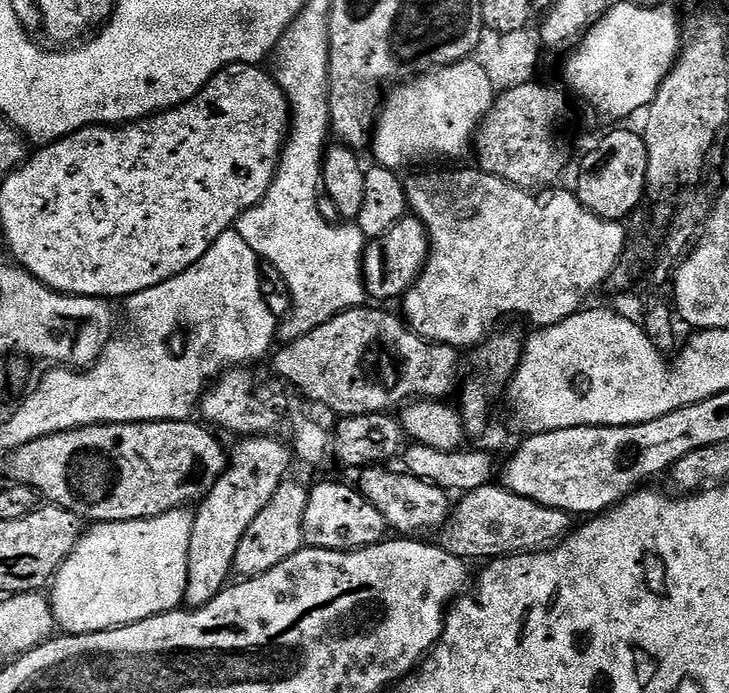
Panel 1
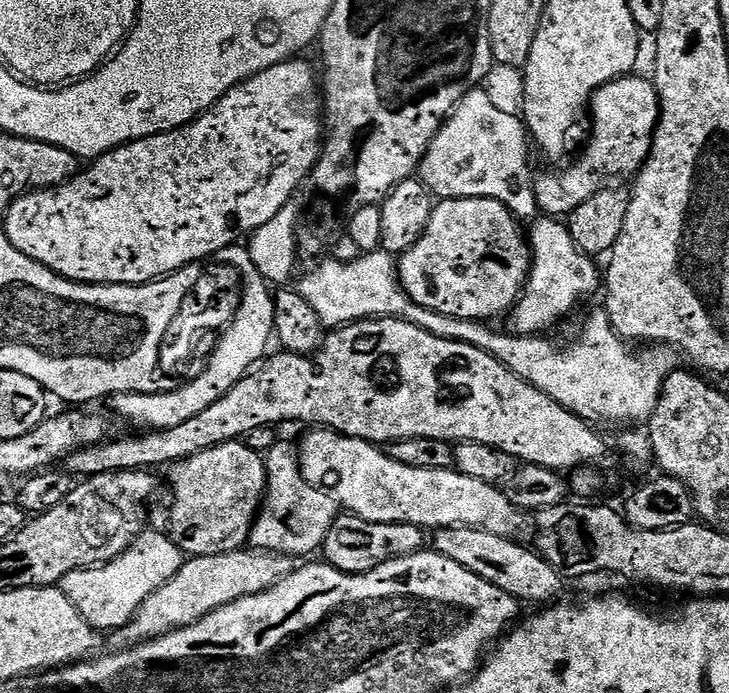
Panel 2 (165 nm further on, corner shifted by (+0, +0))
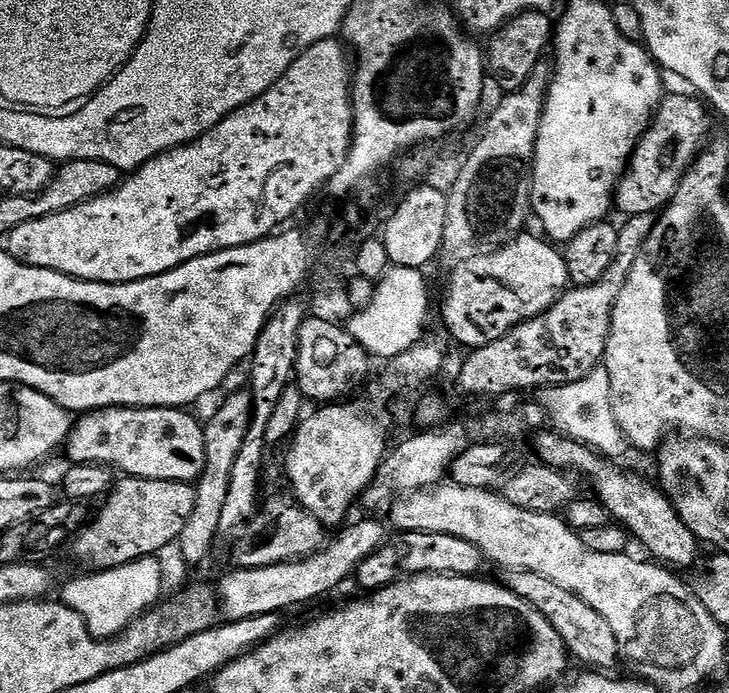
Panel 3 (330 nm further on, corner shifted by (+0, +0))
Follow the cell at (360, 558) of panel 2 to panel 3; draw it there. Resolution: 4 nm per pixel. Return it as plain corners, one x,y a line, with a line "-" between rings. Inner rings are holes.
397,531
396,537
385,539
384,544
366,562
362,562
354,573
357,580
367,590
384,588
401,578
421,576
427,572
447,576
476,576
482,557
480,551
466,538
454,538
454,534
434,534
433,532

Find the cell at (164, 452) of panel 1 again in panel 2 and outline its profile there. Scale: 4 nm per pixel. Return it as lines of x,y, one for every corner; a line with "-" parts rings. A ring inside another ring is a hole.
231,440
179,461
171,472
176,497
168,512
168,539
188,558
241,551
262,508
264,456
250,450
247,443

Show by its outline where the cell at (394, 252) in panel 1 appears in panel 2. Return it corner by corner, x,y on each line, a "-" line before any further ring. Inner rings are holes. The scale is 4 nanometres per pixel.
470,197
458,198
457,200
443,200
435,205
430,214
430,222
426,226
426,230
422,234
422,238
418,238
418,242
414,242
414,246
410,246
410,250
399,253
398,256
398,275
400,278
400,286
406,290
406,294
418,306
434,310
443,316
453,316
456,320
478,320
481,322
491,321
491,316
500,316
516,307
516,301
520,298
520,293
524,290
524,285
528,282
528,271
532,269
532,250
526,243
526,232
522,229
521,221
512,215
510,209
502,202
492,200
490,197

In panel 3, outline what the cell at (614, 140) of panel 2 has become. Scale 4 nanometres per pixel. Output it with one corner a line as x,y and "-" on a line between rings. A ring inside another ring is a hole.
668,94
661,100
660,109
653,116
644,137
636,143
628,167
616,181
614,208
617,213
621,212
621,217
659,213
662,206
672,200
680,179
700,154
706,142
704,138
708,134
709,109
703,99
692,96

